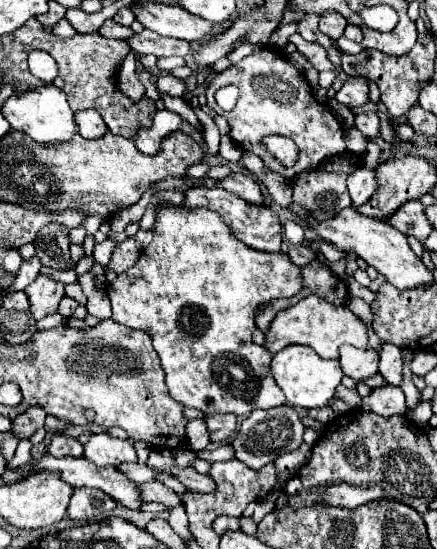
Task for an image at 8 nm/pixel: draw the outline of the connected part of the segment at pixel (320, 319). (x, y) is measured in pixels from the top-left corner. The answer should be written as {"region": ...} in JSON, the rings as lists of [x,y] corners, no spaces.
{"region":[[[306,296],[292,308],[286,308],[276,314],[272,320],[268,332],[264,334],[264,348],[272,352],[280,352],[284,346],[290,344],[304,344],[310,346],[320,358],[338,358],[338,346],[350,344],[356,348],[368,348],[368,336],[366,336],[366,326],[364,322],[354,316],[346,306],[332,306],[330,302],[322,300],[320,296]]]}

